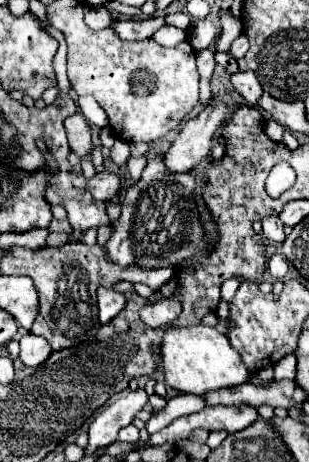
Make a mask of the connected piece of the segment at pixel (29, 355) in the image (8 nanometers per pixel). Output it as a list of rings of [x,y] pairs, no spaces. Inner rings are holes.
[[[35,334],[23,336],[19,340],[19,344],[21,344],[19,358],[21,358],[21,362],[25,366],[31,366],[31,368],[43,364],[43,360],[47,360],[51,356],[51,352],[53,352],[49,342],[45,338],[41,338],[41,336],[35,336]]]

